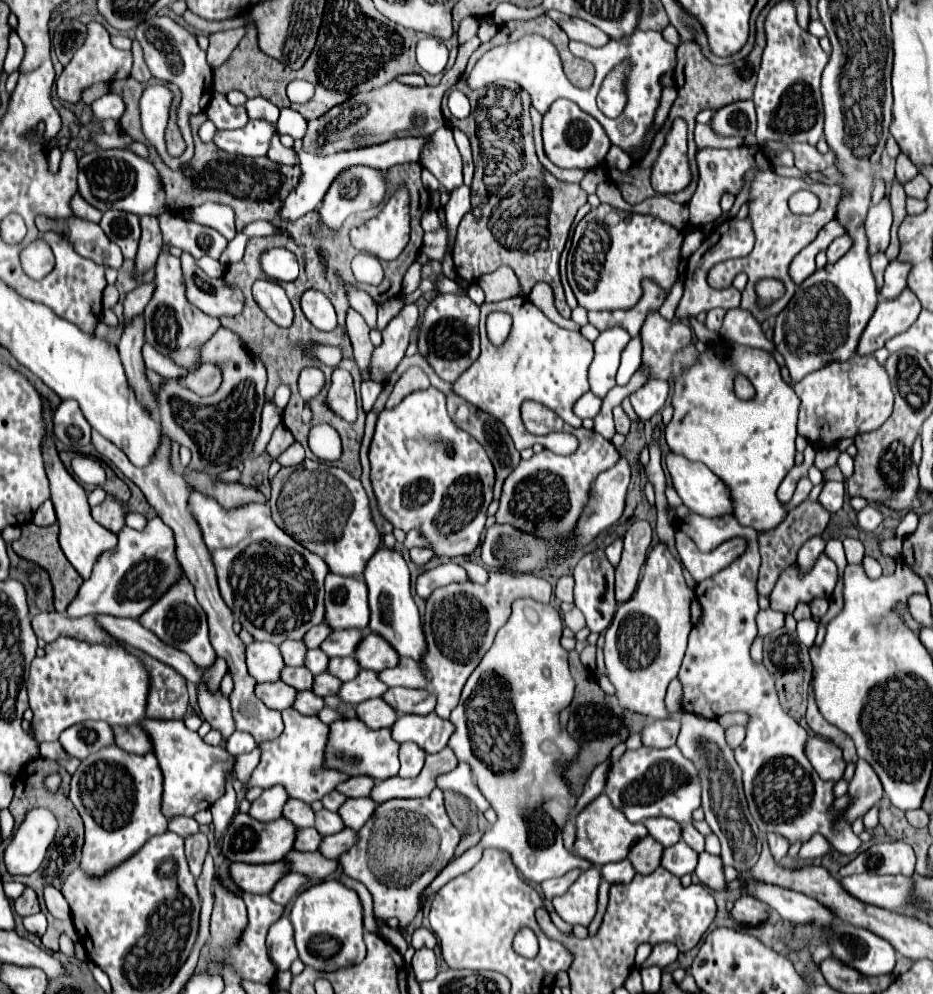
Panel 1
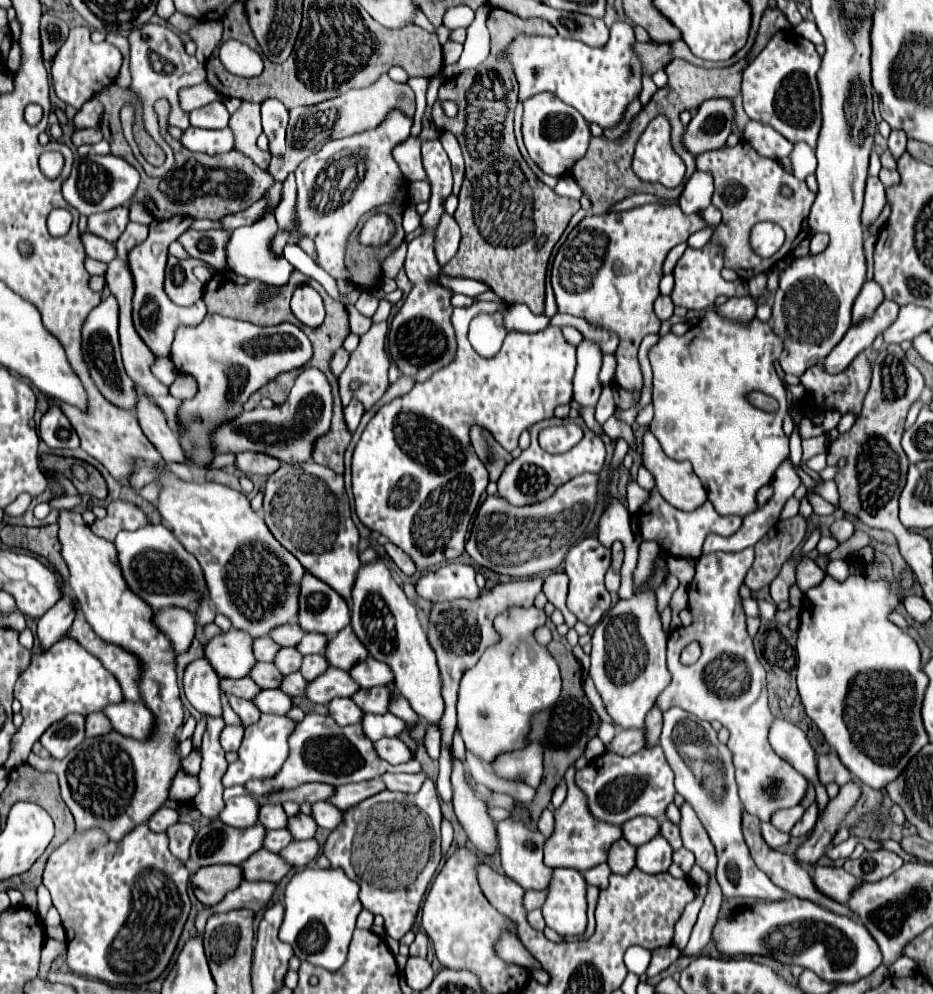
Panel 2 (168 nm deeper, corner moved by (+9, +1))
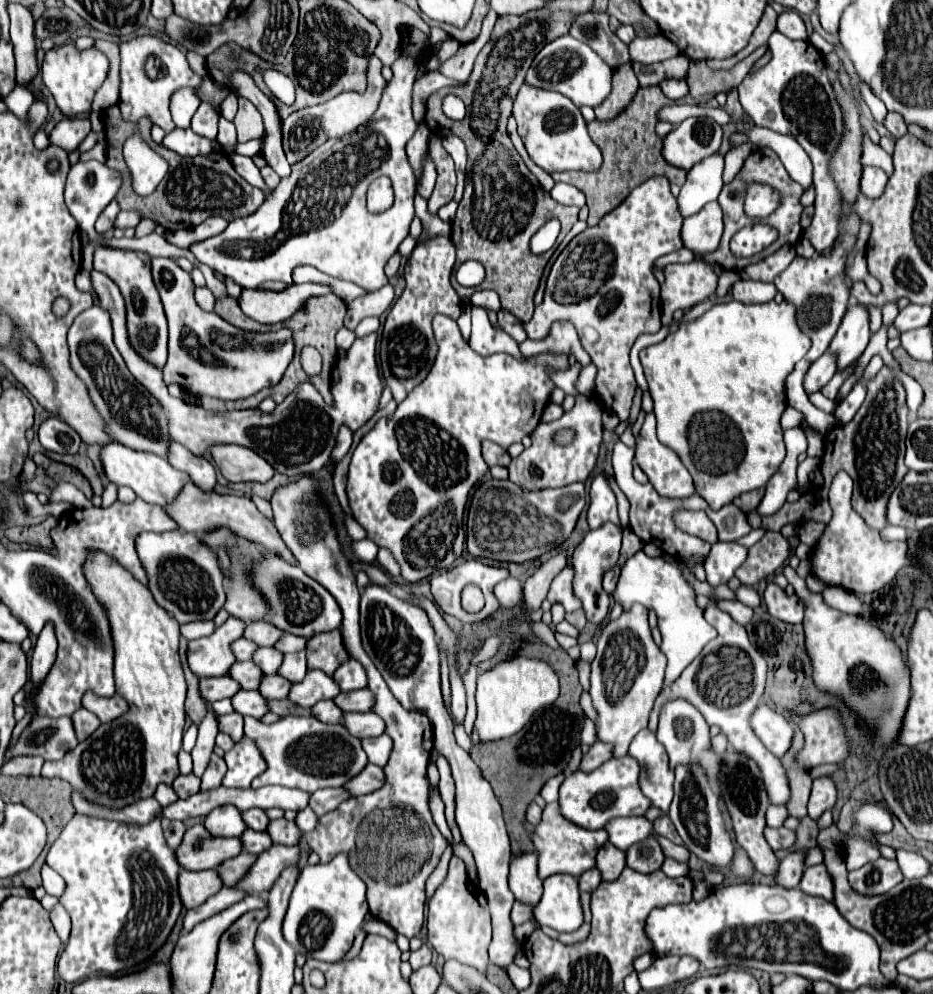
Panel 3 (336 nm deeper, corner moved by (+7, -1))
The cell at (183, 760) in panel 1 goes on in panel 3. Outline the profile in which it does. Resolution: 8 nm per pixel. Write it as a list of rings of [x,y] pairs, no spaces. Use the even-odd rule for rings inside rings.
[[[85,692],[81,704],[89,712],[97,714],[97,718],[101,722],[111,722],[117,716],[125,714],[125,710],[127,710],[127,704],[125,704],[125,700],[119,694],[115,694],[111,698],[103,698],[103,696],[97,696],[95,692]]]

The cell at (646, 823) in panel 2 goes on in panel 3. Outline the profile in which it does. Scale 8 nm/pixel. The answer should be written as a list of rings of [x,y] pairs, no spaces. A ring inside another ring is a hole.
[[[643,816],[618,817],[609,820],[603,830],[609,834],[609,842],[615,848],[627,850],[631,844],[645,840],[651,834],[653,826]]]

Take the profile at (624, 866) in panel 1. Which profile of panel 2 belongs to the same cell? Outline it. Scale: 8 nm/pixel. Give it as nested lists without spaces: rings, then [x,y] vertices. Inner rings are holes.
[[[599,864],[599,866],[591,868],[591,870],[587,870],[583,876],[585,876],[587,884],[593,884],[597,888],[605,888],[609,884],[611,868],[609,868],[609,864]]]

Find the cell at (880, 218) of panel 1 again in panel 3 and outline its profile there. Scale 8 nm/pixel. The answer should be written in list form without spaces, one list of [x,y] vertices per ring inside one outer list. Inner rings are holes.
[[[863,166],[863,174],[861,174],[861,192],[869,198],[877,198],[881,196],[881,192],[885,190],[887,184],[887,174],[881,168],[875,166]]]

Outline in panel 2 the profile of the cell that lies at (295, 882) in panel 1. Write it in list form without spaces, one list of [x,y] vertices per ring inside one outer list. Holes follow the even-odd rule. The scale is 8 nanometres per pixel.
[[[257,880],[257,882],[241,882],[241,886],[233,892],[229,892],[225,896],[225,900],[221,900],[215,908],[209,908],[205,912],[201,912],[195,920],[195,926],[199,932],[203,932],[203,926],[207,922],[207,918],[215,912],[229,912],[229,910],[237,910],[237,908],[247,908],[253,912],[261,912],[267,908],[267,904],[271,902],[273,894],[275,894],[277,884],[275,882],[265,882],[265,880]]]

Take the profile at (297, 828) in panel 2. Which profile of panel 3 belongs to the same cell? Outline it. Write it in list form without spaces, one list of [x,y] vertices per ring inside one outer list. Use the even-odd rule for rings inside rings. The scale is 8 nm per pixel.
[[[285,818],[271,820],[267,824],[265,832],[269,832],[273,844],[285,844],[285,846],[295,846],[299,842],[299,836],[301,836],[301,830],[293,822],[289,822]]]

